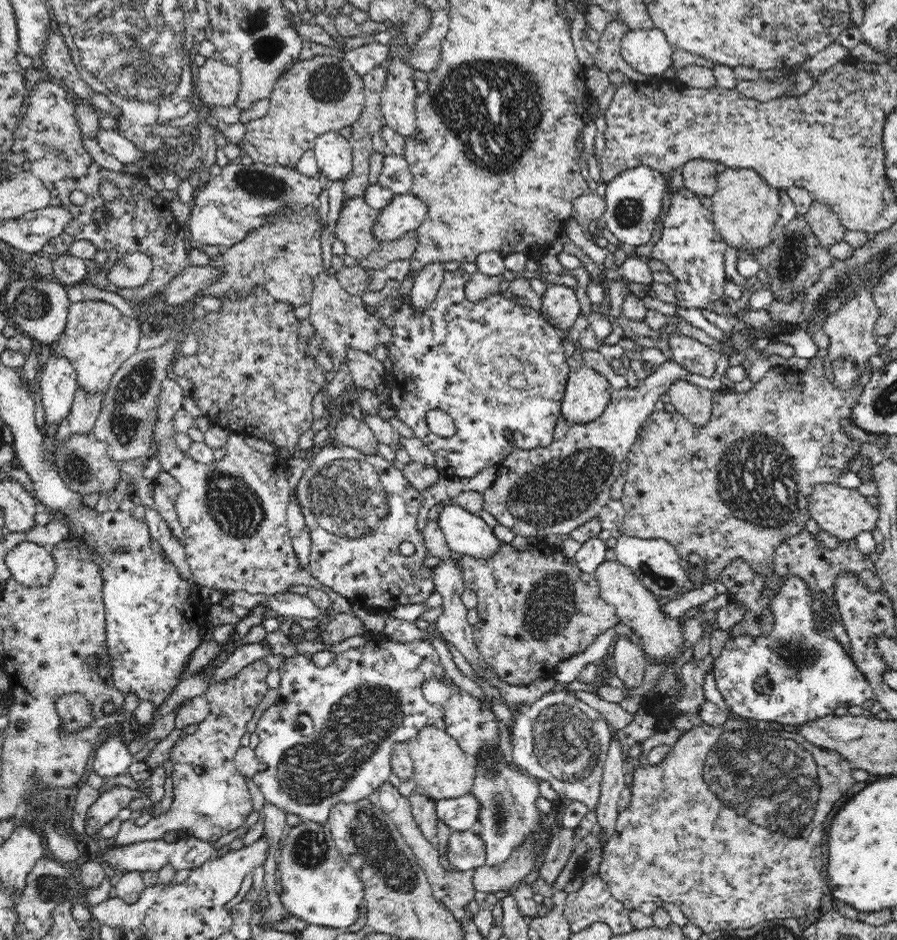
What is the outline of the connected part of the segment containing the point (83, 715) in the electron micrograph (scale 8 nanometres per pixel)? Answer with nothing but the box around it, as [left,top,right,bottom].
[54,692,96,735]

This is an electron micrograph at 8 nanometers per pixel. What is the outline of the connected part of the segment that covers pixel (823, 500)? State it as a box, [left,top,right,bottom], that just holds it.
[809,483,878,541]

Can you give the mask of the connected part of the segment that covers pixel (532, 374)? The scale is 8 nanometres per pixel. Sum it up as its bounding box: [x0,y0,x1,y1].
[387,268,571,479]

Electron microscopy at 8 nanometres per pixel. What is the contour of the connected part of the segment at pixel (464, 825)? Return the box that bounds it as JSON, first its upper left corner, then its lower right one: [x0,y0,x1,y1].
[433,793,478,833]

